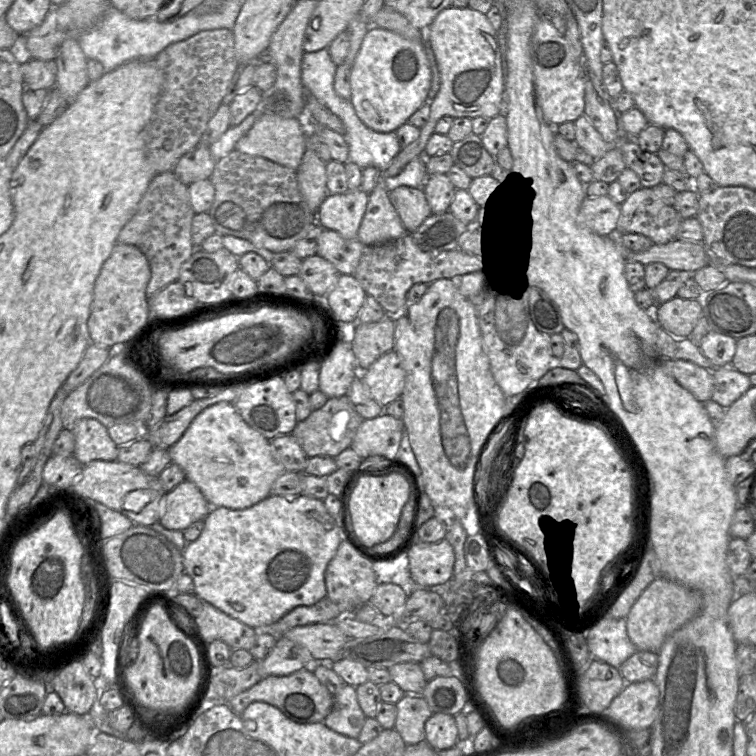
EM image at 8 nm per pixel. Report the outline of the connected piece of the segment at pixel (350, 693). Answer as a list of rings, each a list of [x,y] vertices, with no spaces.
[[[344,684],[333,698],[333,707],[323,723],[335,732],[357,739],[366,716],[358,703],[356,687]]]

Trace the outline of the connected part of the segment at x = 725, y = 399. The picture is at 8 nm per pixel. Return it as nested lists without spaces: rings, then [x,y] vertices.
[[[731,365],[716,368],[711,372],[714,376],[714,391],[711,399],[724,408],[729,408],[752,387],[750,377]]]

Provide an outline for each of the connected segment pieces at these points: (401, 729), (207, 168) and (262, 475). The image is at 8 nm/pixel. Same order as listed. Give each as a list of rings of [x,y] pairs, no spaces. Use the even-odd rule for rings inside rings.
[[[405,694],[396,704],[394,729],[406,745],[425,741],[425,722],[433,714],[421,694]]]
[[[199,143],[178,160],[172,172],[183,184],[189,186],[198,180],[210,179],[216,162],[210,146]]]
[[[221,401],[203,409],[190,423],[181,438],[169,449],[172,463],[179,465],[186,473],[186,479],[194,482],[212,507],[227,507],[230,509],[244,509],[263,500],[271,494],[271,487],[277,477],[284,471],[283,466],[274,458],[271,441],[259,431],[251,427],[236,409],[234,403]]]

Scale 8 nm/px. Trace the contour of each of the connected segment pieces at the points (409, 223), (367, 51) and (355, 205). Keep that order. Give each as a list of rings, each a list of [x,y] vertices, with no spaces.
[[[402,185],[390,191],[389,197],[407,233],[417,230],[432,214],[422,188]]]
[[[371,25],[369,27],[361,44],[360,50],[355,58],[355,61],[351,66],[351,76],[350,76],[350,85],[351,85],[350,102],[353,105],[357,116],[364,123],[365,126],[376,132],[382,132],[382,133],[396,131],[401,125],[408,122],[410,116],[413,113],[415,113],[428,100],[428,91],[430,89],[430,84],[431,84],[431,70],[429,67],[428,59],[425,54],[424,43],[413,42],[394,32],[391,32],[389,30],[374,25]]]
[[[361,189],[342,194],[328,193],[316,212],[316,221],[323,229],[336,231],[346,239],[355,239],[368,199],[369,194]]]

